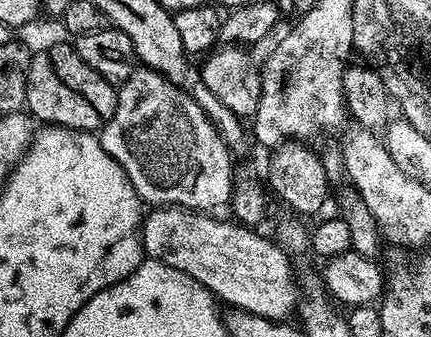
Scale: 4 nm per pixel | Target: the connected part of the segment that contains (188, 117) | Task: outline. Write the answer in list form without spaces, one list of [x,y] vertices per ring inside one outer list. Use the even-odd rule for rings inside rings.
[[[134,69],[116,88],[116,93],[115,113],[111,121],[101,128],[99,138],[103,149],[107,149],[107,153],[119,161],[142,200],[146,204],[153,203],[149,205],[184,207],[198,213],[212,212],[212,207],[224,208],[233,192],[235,163],[229,160],[231,151],[221,138],[221,132],[205,116],[203,109],[199,109],[194,99],[157,71],[148,69]]]

